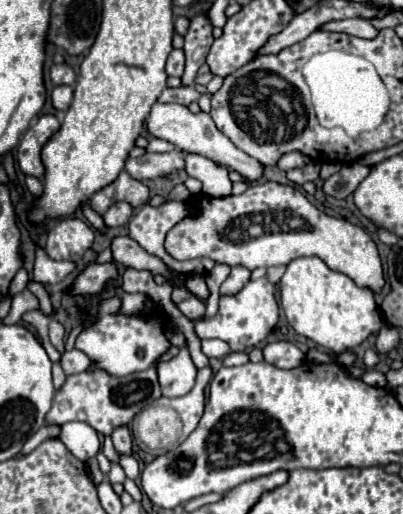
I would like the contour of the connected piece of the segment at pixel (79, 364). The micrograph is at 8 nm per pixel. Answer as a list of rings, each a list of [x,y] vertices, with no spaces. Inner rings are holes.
[[[66,350],[62,354],[62,368],[64,368],[64,374],[68,374],[68,376],[78,374],[78,372],[86,372],[88,366],[90,366],[90,360],[80,350]]]

